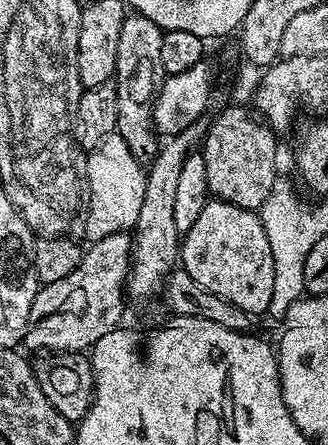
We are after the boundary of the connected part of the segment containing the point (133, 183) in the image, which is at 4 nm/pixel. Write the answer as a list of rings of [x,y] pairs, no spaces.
[[[117,131],[95,142],[93,149],[96,150],[88,153],[86,220],[83,225],[88,232],[89,242],[95,243],[112,235],[135,230],[146,195],[148,175],[145,166],[140,166],[139,159],[132,154],[132,147]]]

